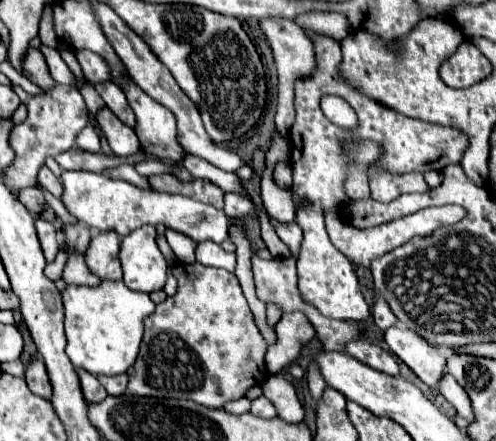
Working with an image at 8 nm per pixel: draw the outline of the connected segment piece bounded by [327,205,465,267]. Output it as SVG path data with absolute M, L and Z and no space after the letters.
M441 205L441 207L425 207L425 209L419 209L411 215L405 215L405 217L399 217L399 219L393 219L389 223L383 223L383 225L377 225L377 227L371 227L371 229L355 229L355 227L349 227L349 225L343 225L337 217L337 213L333 211L327 211L327 233L329 233L329 239L331 243L343 253L347 255L347 259L351 263L359 263L359 265L365 265L369 267L371 259L377 259L381 255L385 255L387 251L393 251L395 247L407 243L411 237L415 235L429 235L431 231L435 231L437 227L443 227L443 225L453 225L457 221L461 221L465 217L463 209L459 205Z

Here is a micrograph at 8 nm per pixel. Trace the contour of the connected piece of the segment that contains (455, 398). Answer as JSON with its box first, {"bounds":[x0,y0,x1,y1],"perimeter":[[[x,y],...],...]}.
{"bounds":[439,373,475,423],"perimeter":[[[445,373],[445,377],[441,379],[439,391],[441,391],[441,395],[455,407],[457,415],[461,415],[463,419],[467,419],[469,423],[473,421],[475,415],[473,415],[473,409],[471,409],[471,401],[469,401],[467,393],[457,385],[457,381],[455,381],[449,373]]]}

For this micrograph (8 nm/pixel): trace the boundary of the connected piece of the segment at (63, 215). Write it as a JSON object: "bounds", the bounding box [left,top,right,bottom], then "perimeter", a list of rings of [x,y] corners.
{"bounds":[36,182,78,224],"perimeter":[[[38,182],[36,183],[36,187],[41,188],[44,193],[46,203],[55,211],[56,215],[62,220],[64,224],[78,223],[78,220],[67,211],[60,199],[57,199],[47,190],[43,189],[43,187],[41,187]]]}

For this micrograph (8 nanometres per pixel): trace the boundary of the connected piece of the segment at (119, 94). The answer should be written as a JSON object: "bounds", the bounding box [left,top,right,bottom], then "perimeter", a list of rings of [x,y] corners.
{"bounds":[93,81,135,127],"perimeter":[[[109,81],[109,83],[97,83],[97,85],[93,85],[93,87],[95,87],[95,91],[103,97],[103,101],[107,103],[107,107],[109,107],[125,125],[133,127],[135,115],[133,115],[131,107],[129,107],[129,103],[127,103],[127,99],[125,99],[125,93],[123,93],[113,81]]]}

